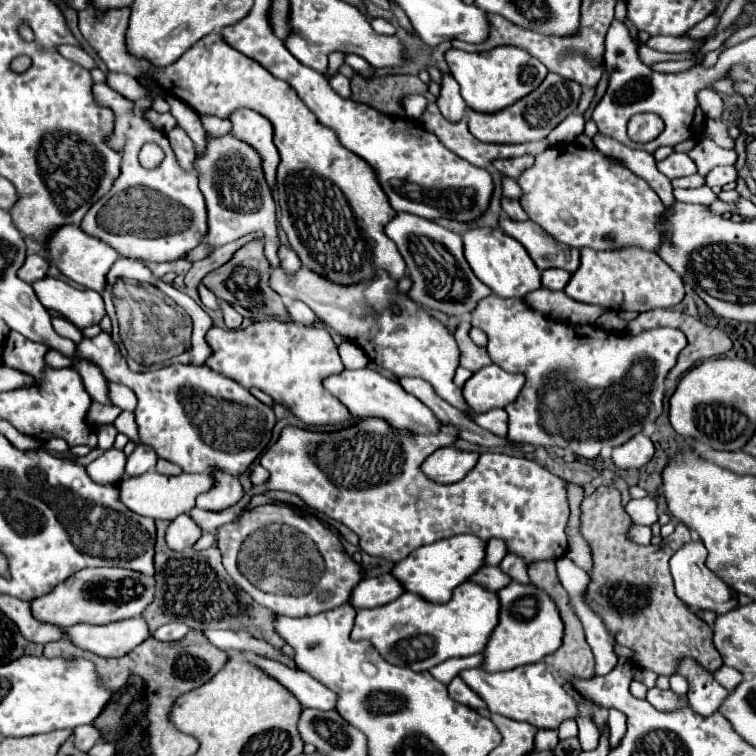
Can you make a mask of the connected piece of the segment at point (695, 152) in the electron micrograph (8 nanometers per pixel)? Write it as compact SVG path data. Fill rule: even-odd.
M700 140L688 152L688 156L696 162L698 174L702 174L702 176L706 176L714 166L736 164L736 160L738 160L738 154L734 150L724 150L724 148L716 146L712 140Z

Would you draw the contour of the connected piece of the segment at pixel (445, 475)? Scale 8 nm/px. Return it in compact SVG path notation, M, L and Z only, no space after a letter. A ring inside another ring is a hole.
M440 448L422 462L420 470L438 484L452 484L462 480L468 474L468 470L472 470L476 460L478 460L476 452Z

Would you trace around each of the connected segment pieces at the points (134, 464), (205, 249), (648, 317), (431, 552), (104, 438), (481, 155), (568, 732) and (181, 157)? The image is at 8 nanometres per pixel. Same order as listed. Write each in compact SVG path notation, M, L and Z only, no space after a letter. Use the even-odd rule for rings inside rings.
M142 444L142 446L136 446L136 450L128 456L128 462L126 462L126 476L134 478L134 476L140 476L144 472L148 472L150 468L154 468L158 456L154 454L154 450L150 450L150 446Z
M201 244L191 250L186 257L183 260L189 261L189 262L194 262L197 260L202 260L206 258L206 256L209 256L215 248L212 248L206 244Z
M650 310L650 312L638 314L632 322L628 322L625 332L626 334L630 334L630 336L636 336L636 334L640 334L640 332L644 332L644 330L660 328L660 326L678 328L678 330L682 330L682 332L686 334L686 338L688 338L686 348L680 352L680 356L678 356L674 368L672 368L672 370L668 372L668 376L666 376L666 384L664 384L664 386L666 386L666 398L674 394L674 390L676 390L676 386L678 386L676 380L682 378L682 374L688 372L696 362L706 360L706 358L712 358L712 356L722 356L722 354L726 354L726 352L732 348L732 340L728 338L726 332L722 332L720 328L710 328L710 326L702 324L698 318L692 318L692 316L688 316L688 314L684 314L684 312L676 312L676 310Z
M452 536L414 550L404 560L396 562L390 574L402 584L406 592L420 596L426 602L444 604L450 600L452 590L466 582L482 566L484 548L486 544L474 536Z
M113 424L100 426L97 431L98 447L107 450L110 449L115 441L118 431Z
M426 108L426 112L420 116L420 122L422 122L430 132L434 132L434 134L440 138L440 142L442 142L448 150L452 150L452 152L458 154L460 158L464 158L464 160L468 160L470 164L480 166L480 168L486 168L488 164L492 164L492 162L498 160L498 158L518 158L518 156L524 156L524 154L526 154L526 156L536 156L536 154L540 154L540 152L544 152L544 150L550 148L550 142L548 142L548 140L540 140L540 142L532 142L532 144L514 144L514 146L484 144L484 142L476 140L476 138L470 134L466 120L450 122L450 120L446 120L446 118L440 114L438 108Z
M566 720L562 722L562 726L558 728L558 738L560 740L566 740L566 738L572 738L572 736L578 736L578 726L574 720Z
M178 126L172 132L168 132L168 140L170 140L170 146L176 154L178 164L186 172L192 172L194 170L194 160L196 160L196 150L194 150L194 142L190 140L190 136Z

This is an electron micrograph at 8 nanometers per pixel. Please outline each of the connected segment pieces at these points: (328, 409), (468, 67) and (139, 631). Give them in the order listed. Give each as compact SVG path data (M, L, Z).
M270 318L238 330L212 328L206 338L214 350L206 366L222 372L244 388L260 388L270 394L276 404L294 412L306 426L344 426L352 420L350 410L322 384L330 374L344 370L328 330Z
M500 46L482 54L470 54L452 48L450 52L446 52L446 60L450 64L452 76L462 88L462 98L466 106L474 112L498 112L506 106L512 106L514 102L536 90L548 74L542 62L512 46Z
M128 618L106 626L76 624L62 628L64 636L80 650L94 652L102 658L122 658L134 646L148 638L148 628L142 618Z

